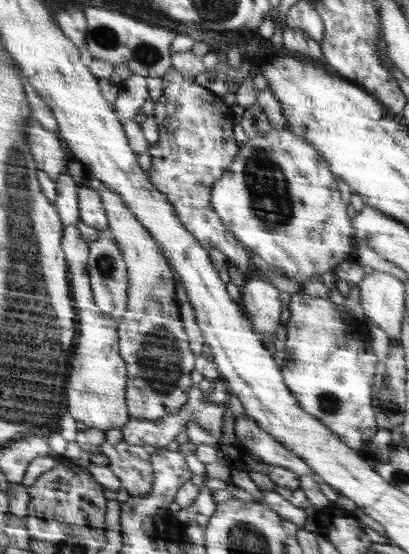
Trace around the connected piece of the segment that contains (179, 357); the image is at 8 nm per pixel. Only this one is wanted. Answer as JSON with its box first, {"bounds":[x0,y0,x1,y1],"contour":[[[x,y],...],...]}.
{"bounds":[90,182,195,419],"contour":[[[90,182],[101,193],[109,220],[107,229],[122,250],[129,270],[129,307],[123,319],[117,322],[119,344],[123,344],[123,360],[131,364],[131,384],[126,384],[126,403],[131,404],[131,418],[163,419],[185,407],[194,387],[191,371],[195,356],[189,350],[187,334],[179,316],[175,278],[152,233],[127,208],[122,196],[101,182]]]}

